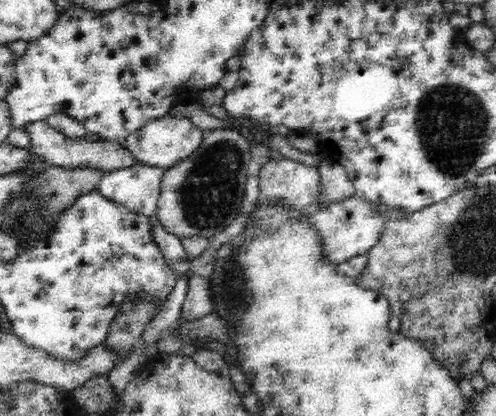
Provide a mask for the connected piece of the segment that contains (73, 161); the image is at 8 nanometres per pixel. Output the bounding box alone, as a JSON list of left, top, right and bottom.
[24,120,139,173]

